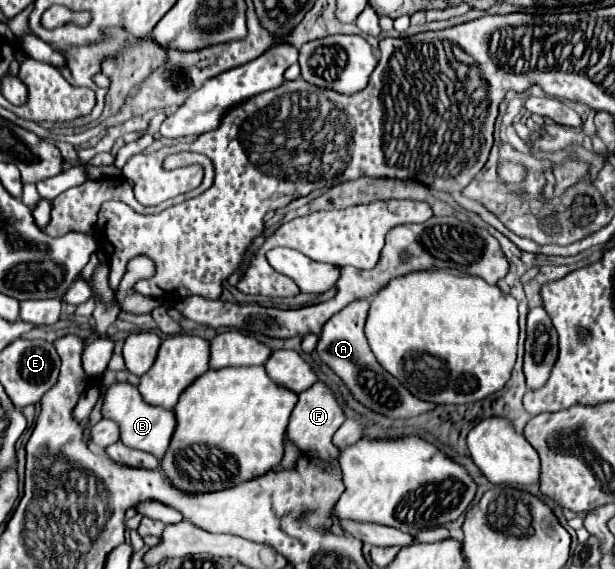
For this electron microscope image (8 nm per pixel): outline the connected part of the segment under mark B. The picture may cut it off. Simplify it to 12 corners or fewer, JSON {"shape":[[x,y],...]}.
{"shape":[[130,383],[102,391],[102,417],[126,447],[164,455],[172,411],[144,403]]}

